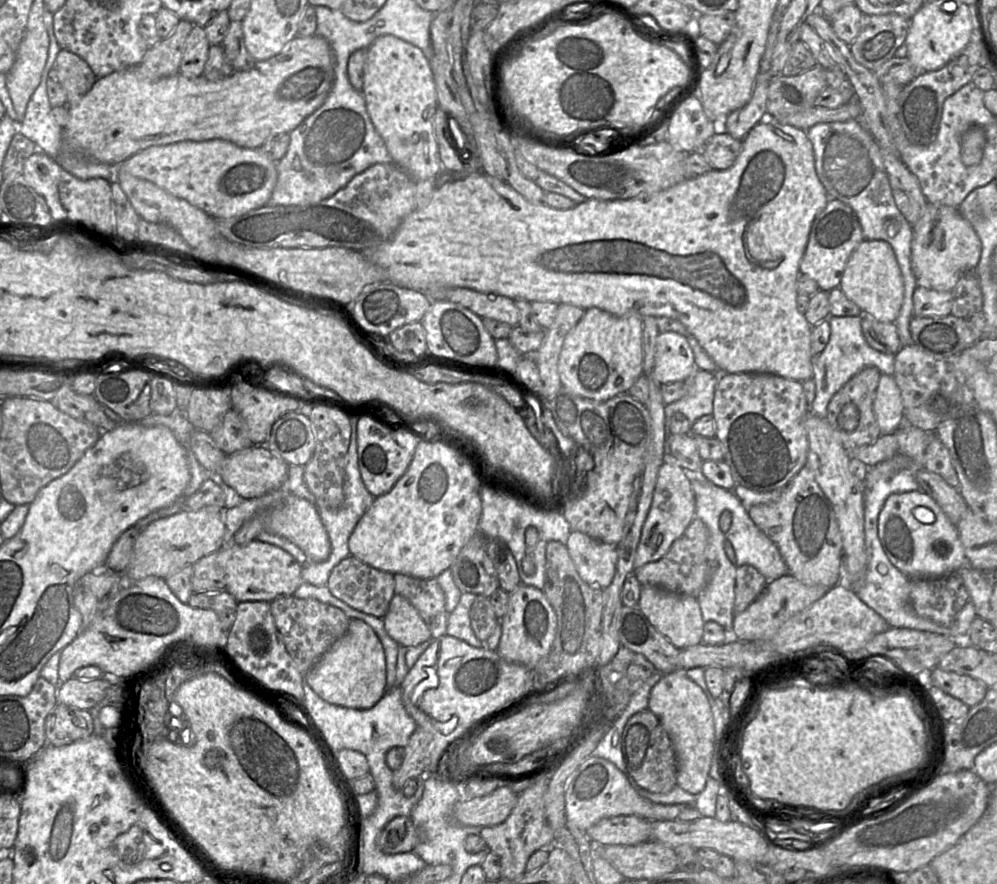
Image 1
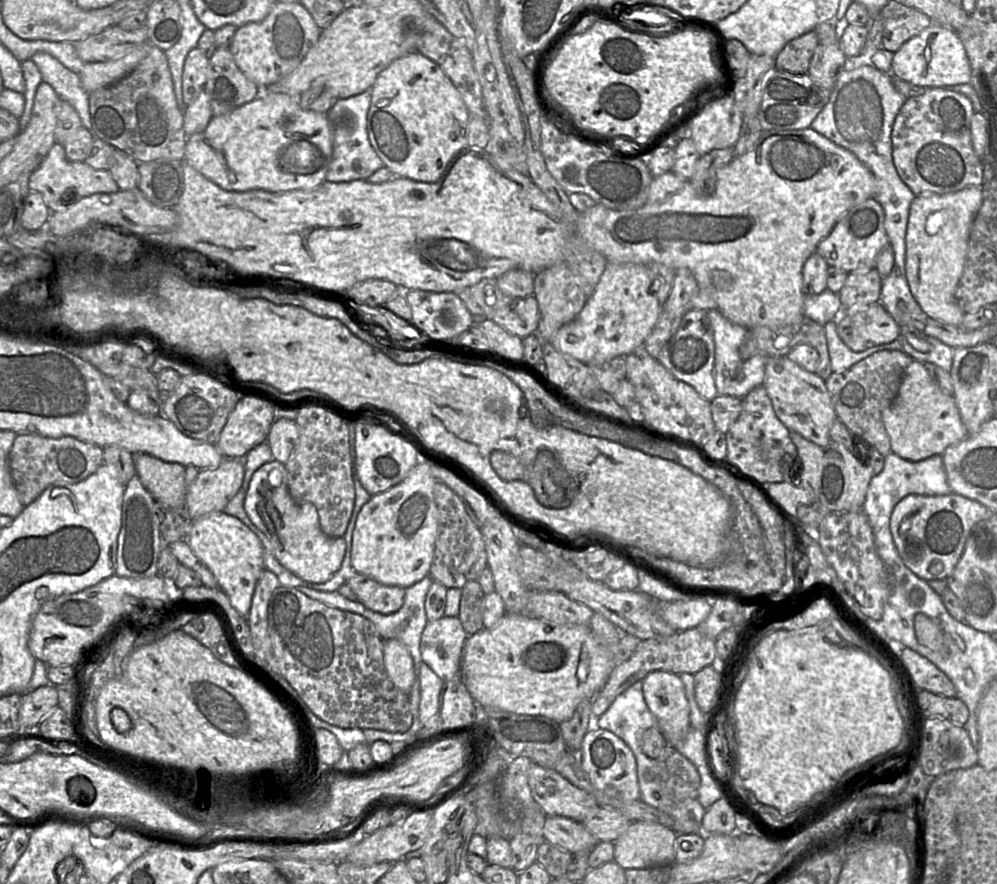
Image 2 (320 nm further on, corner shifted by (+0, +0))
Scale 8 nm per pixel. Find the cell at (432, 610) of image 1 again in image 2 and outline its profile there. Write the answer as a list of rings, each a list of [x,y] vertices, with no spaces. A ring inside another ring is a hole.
[[[353,573],[346,584],[355,593],[358,601],[374,612],[393,614],[404,604],[406,588],[385,586],[358,573]]]

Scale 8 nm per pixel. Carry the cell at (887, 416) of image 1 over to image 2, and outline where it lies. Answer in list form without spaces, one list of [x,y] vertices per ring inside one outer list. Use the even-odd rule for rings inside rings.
[[[913,360],[906,368],[896,397],[882,412],[882,420],[890,439],[891,452],[911,462],[918,462],[934,455],[942,455],[949,446],[968,436],[953,395],[943,392],[932,380],[923,363],[918,360]]]

